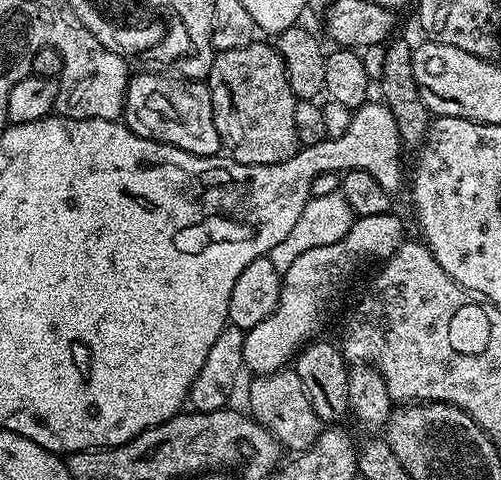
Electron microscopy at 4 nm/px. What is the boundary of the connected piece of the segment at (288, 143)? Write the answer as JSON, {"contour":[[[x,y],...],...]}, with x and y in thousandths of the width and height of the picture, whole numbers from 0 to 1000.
{"contour":[[[505,85],[493,98],[439,104],[425,121],[425,152],[457,183],[457,210],[481,267],[481,296],[461,313],[465,333],[495,344],[539,344],[581,331],[597,308],[589,281],[593,200],[581,190],[569,133],[543,92]]]}

